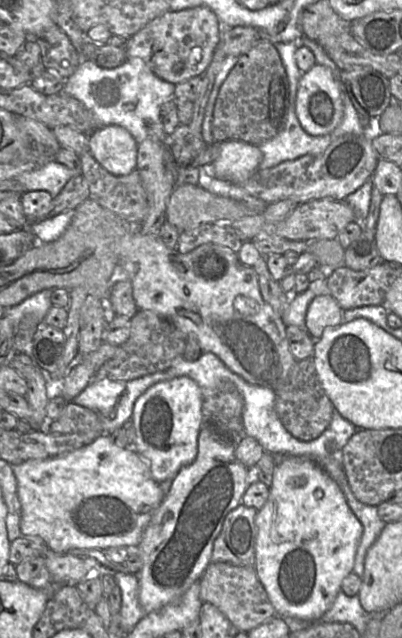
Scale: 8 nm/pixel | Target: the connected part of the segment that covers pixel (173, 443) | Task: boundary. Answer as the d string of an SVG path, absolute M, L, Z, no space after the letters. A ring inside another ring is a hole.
M187 376L157 382L135 401L132 421L136 432L134 450L148 463L153 478L158 483L173 479L182 467L190 465L197 457L198 436L205 423L201 389L193 379Z

